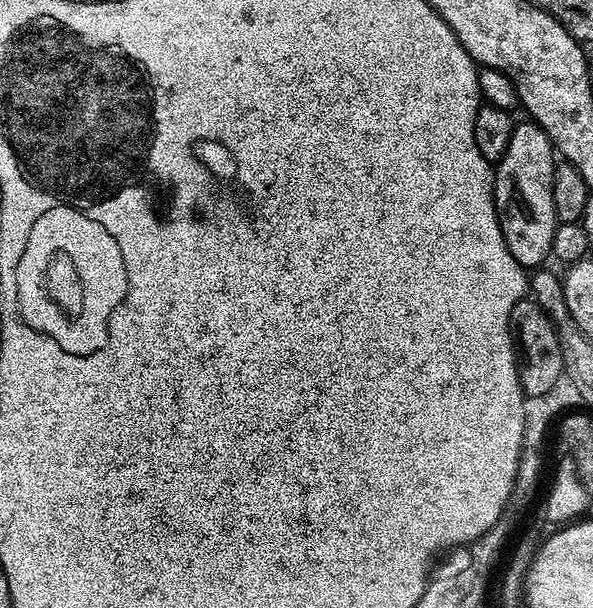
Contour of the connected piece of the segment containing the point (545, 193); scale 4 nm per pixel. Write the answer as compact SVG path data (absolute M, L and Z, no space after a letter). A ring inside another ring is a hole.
M531 120L523 121L513 125L510 148L494 166L496 215L510 256L522 267L540 268L550 258L558 225L554 212L554 168L558 155L541 126Z

